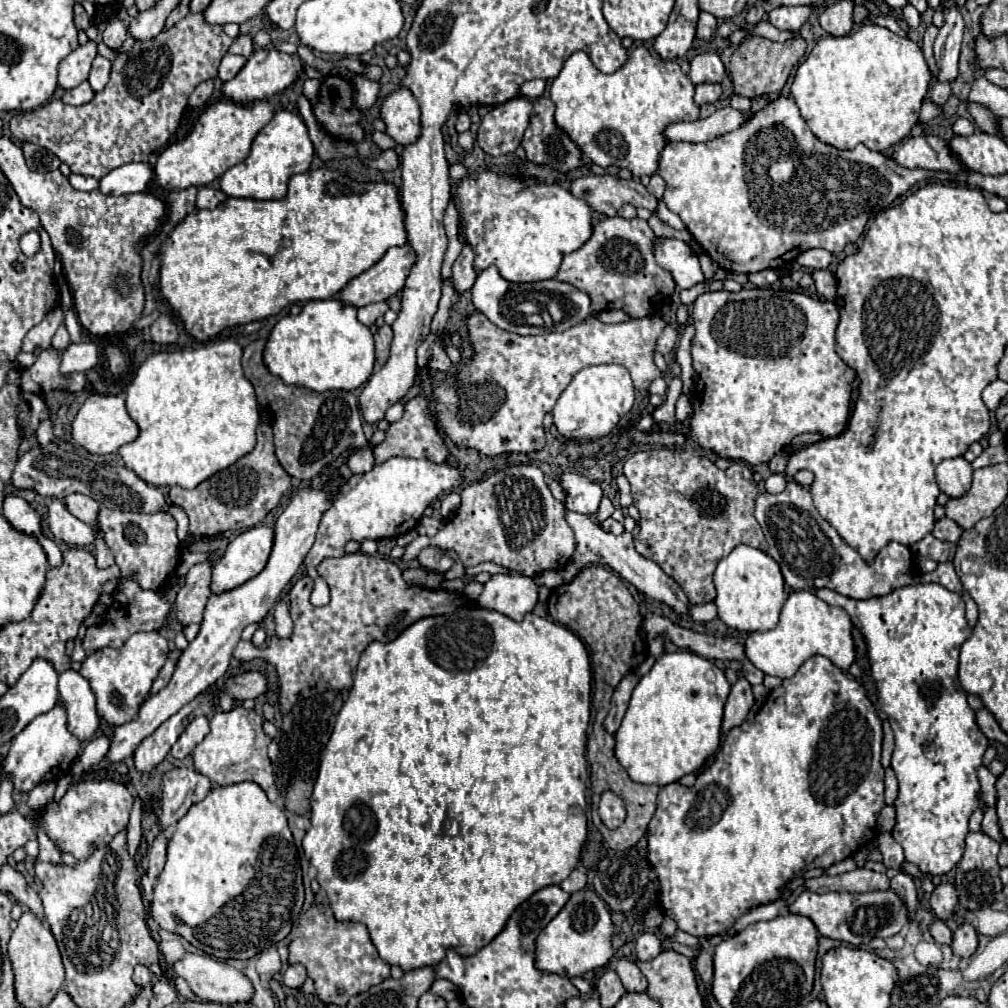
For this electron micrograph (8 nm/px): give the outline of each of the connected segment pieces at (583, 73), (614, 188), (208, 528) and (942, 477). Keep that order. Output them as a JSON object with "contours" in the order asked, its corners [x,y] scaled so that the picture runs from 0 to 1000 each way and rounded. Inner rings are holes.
{"contours":[[[[633,46],[623,54],[623,62],[609,73],[597,73],[579,52],[569,52],[562,62],[558,71],[546,83],[546,97],[552,103],[552,123],[563,131],[563,135],[581,151],[581,155],[597,165],[623,167],[629,175],[649,175],[653,171],[655,151],[661,147],[663,139],[659,135],[661,125],[677,119],[692,119],[694,105],[688,101],[688,83],[677,71],[677,67],[667,60],[657,60],[647,56],[643,48]]],[[[575,175],[565,181],[565,190],[571,196],[581,198],[587,208],[601,212],[601,214],[611,214],[613,206],[617,202],[627,202],[627,204],[637,204],[643,206],[645,210],[651,210],[653,196],[647,194],[635,181],[629,179],[615,179],[611,175]]],[[[258,421],[256,423],[256,440],[254,444],[240,452],[234,460],[226,462],[220,468],[214,468],[206,476],[198,478],[194,484],[185,486],[179,482],[169,484],[171,500],[183,504],[188,514],[188,530],[190,532],[214,532],[222,530],[224,526],[246,526],[258,520],[264,510],[276,502],[282,488],[288,484],[288,472],[276,460],[273,450],[270,423]]],[[[954,452],[944,456],[935,456],[929,462],[929,478],[933,488],[937,488],[942,494],[958,492],[964,478],[962,458],[958,458]]]]}

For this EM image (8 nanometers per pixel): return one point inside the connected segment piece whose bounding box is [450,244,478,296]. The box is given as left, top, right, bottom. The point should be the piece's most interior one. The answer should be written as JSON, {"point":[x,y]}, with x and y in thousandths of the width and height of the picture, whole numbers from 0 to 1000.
{"point":[459,272]}

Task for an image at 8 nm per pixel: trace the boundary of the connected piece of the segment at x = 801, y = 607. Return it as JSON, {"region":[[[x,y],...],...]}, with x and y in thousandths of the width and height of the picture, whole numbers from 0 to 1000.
{"region":[[[800,585],[786,587],[778,597],[772,621],[762,627],[746,627],[740,633],[738,643],[740,643],[740,653],[752,665],[772,673],[788,671],[788,667],[796,661],[796,657],[810,649],[819,651],[833,665],[841,665],[849,651],[845,617],[843,611],[837,607],[837,603],[823,601]]]}

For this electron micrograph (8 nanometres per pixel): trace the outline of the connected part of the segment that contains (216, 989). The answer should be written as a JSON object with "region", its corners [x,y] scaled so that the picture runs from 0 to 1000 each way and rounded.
{"region":[[[183,946],[183,950],[173,954],[173,964],[175,964],[175,968],[179,968],[179,970],[183,970],[187,974],[188,982],[198,992],[216,994],[216,996],[244,994],[252,984],[248,972],[242,966],[238,966],[228,956],[224,956],[220,952],[214,952],[214,950],[206,948],[206,946]]]}

